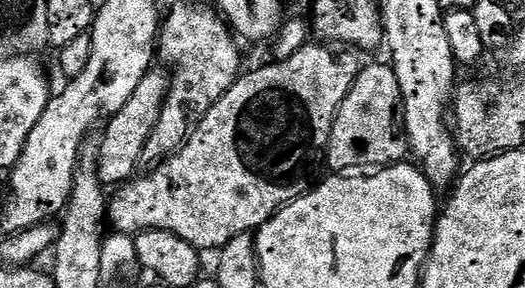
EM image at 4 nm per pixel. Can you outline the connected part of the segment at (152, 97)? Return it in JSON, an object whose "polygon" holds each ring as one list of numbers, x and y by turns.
{"polygon":[[165,72,146,73,144,79,140,79,140,87,132,91,132,99,128,99,118,114,105,122,101,130,102,137,98,141,98,177,103,186,121,187,139,172,144,143,148,143,148,135,158,122,162,105,166,101,167,88,168,77]]}

